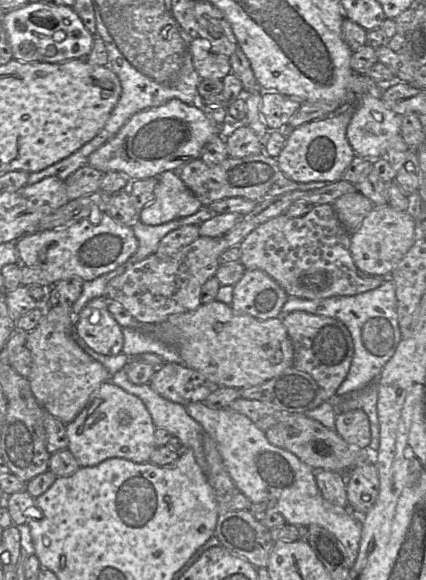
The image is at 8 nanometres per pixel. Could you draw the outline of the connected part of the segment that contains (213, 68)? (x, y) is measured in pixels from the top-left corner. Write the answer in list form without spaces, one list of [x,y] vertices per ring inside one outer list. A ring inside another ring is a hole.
[[[199,36],[191,40],[189,52],[193,67],[201,79],[222,80],[231,72],[229,57],[213,53],[209,42]]]

